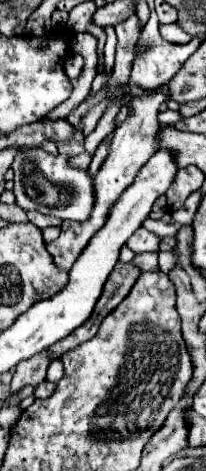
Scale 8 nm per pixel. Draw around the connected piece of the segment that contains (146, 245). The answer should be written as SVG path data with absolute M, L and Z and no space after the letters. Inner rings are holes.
M140 227L128 241L126 245L134 251L134 253L146 253L146 251L158 251L158 243L160 237L156 233L146 231L144 227Z

